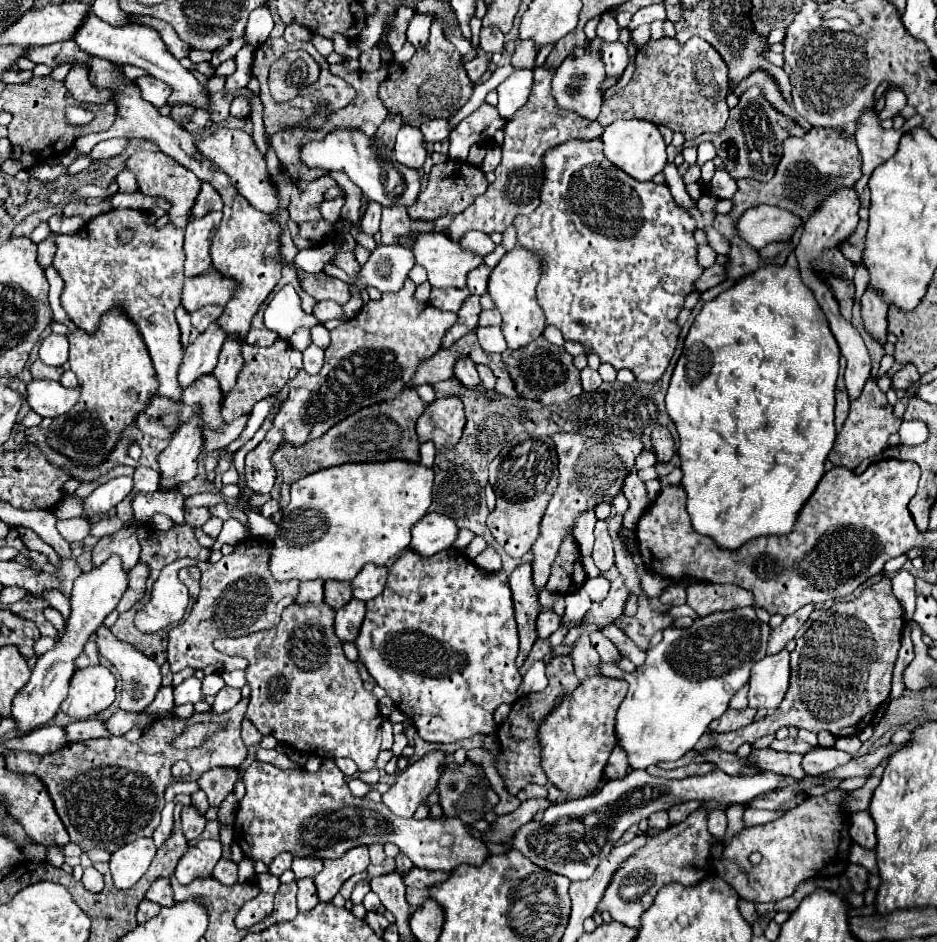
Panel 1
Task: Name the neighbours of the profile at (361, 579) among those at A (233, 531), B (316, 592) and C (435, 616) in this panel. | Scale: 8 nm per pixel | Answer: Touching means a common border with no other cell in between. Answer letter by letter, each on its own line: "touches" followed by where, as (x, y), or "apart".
A: apart
B: apart
C: touches (383, 589)

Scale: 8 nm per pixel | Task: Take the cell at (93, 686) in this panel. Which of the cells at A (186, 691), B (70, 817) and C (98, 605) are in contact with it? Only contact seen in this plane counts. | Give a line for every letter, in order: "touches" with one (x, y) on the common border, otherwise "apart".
A: apart
B: apart
C: touches (68, 688)

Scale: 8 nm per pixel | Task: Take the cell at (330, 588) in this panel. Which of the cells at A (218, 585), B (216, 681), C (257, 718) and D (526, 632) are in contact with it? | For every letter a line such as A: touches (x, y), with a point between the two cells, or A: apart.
A: apart
B: apart
C: touches (329, 605)
D: apart

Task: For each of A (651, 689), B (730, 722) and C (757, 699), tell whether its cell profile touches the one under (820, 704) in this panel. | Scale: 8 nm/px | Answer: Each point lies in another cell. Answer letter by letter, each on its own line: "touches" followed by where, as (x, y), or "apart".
A: touches (699, 739)
B: touches (733, 730)
C: touches (788, 682)

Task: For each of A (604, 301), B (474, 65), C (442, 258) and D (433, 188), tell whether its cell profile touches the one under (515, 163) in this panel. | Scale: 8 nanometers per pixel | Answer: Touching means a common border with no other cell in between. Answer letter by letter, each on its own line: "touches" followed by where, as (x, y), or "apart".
A: touches (542, 172)
B: apart
C: touches (451, 238)
D: touches (473, 201)

